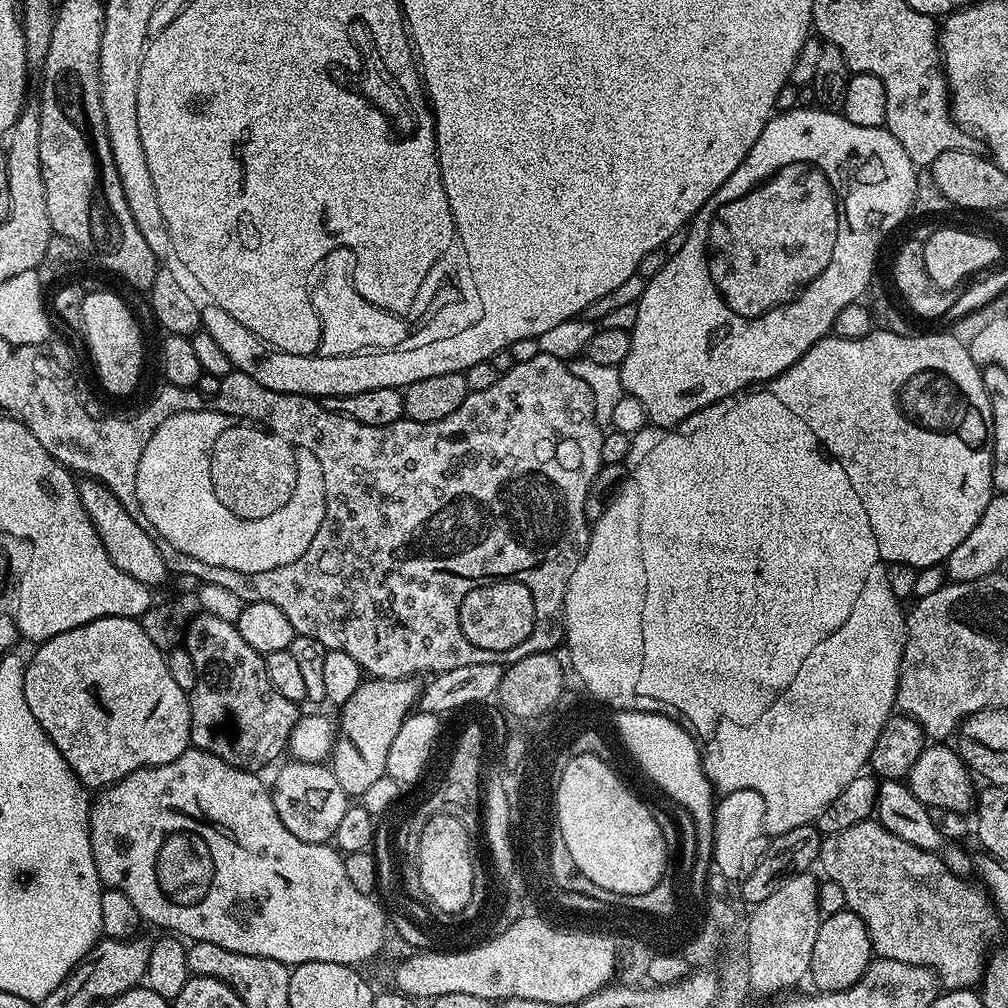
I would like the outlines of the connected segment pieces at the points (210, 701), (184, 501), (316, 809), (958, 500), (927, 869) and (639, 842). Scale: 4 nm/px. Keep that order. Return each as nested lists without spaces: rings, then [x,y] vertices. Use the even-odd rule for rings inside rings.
[[[200,612],[186,624],[183,647],[187,648],[190,658],[194,658],[194,666],[198,670],[198,682],[190,693],[192,705],[192,738],[191,747],[200,748],[203,752],[222,758],[235,768],[261,770],[271,760],[279,761],[288,745],[288,738],[298,719],[298,705],[290,702],[290,698],[282,698],[274,686],[270,686],[270,678],[266,678],[264,656],[254,646],[248,645],[242,634],[238,634],[235,624],[222,622],[222,618],[214,618],[214,614]]]
[[[208,406],[197,412],[181,410],[160,421],[150,442],[146,442],[146,450],[142,450],[142,462],[138,462],[139,515],[163,543],[174,546],[182,554],[190,554],[190,558],[198,558],[198,562],[206,562],[206,566],[222,566],[222,570],[238,570],[242,574],[290,566],[290,562],[310,550],[310,542],[314,542],[314,534],[318,534],[318,526],[322,526],[326,514],[322,466],[318,466],[318,458],[310,450],[301,449],[297,463],[302,469],[302,479],[293,496],[294,502],[269,520],[247,521],[226,509],[226,502],[214,494],[210,483],[211,452],[229,420],[227,413]]]
[[[289,759],[287,763],[279,765],[281,768],[276,776],[276,785],[273,783],[270,788],[274,810],[278,810],[278,818],[282,818],[282,826],[286,826],[286,830],[290,830],[294,838],[302,838],[302,842],[322,844],[331,841],[334,830],[338,830],[338,821],[341,820],[342,814],[346,814],[350,797],[342,790],[342,786],[338,786],[338,778],[334,778],[331,767],[323,763],[307,764],[293,759]]]
[[[873,330],[866,338],[854,338],[853,340],[842,338],[835,334],[825,336],[823,340],[820,340],[814,346],[810,346],[810,350],[806,350],[806,354],[802,354],[802,358],[798,358],[798,362],[794,362],[794,366],[790,366],[782,374],[778,374],[772,380],[767,381],[763,385],[762,390],[766,394],[774,394],[774,398],[778,402],[782,402],[782,406],[786,406],[786,410],[790,410],[790,414],[798,414],[798,418],[802,418],[802,422],[806,422],[808,428],[818,438],[818,442],[822,445],[825,452],[834,450],[836,461],[842,464],[843,469],[846,470],[846,476],[850,478],[850,486],[854,486],[854,494],[858,494],[858,498],[862,498],[862,506],[866,508],[866,518],[870,518],[870,526],[874,530],[874,538],[878,542],[878,554],[881,560],[889,565],[905,564],[906,567],[912,568],[911,570],[919,570],[921,568],[929,568],[935,564],[943,565],[947,561],[948,555],[970,534],[970,530],[974,530],[974,526],[978,526],[978,518],[982,518],[982,510],[986,510],[986,506],[991,502],[994,495],[992,487],[992,407],[990,406],[990,398],[986,394],[986,386],[980,377],[981,371],[981,365],[971,360],[965,345],[963,343],[959,344],[954,337],[947,336],[944,332],[932,332],[929,336],[915,336],[915,334],[899,336],[893,332]]]
[[[869,818],[854,826],[846,826],[846,830],[827,833],[820,841],[818,868],[844,891],[847,911],[862,918],[873,953],[879,959],[929,968],[948,990],[975,989],[981,983],[988,935],[996,927],[1001,927],[1002,921],[983,887],[971,879],[956,877],[936,852],[927,852],[918,846],[910,846],[910,842],[902,842],[898,834],[890,834],[879,820]]]
[[[595,753],[570,759],[557,786],[557,826],[569,850],[571,867],[577,868],[579,875],[619,896],[645,894],[666,876],[664,867],[670,855],[651,807],[644,805],[608,764]]]

